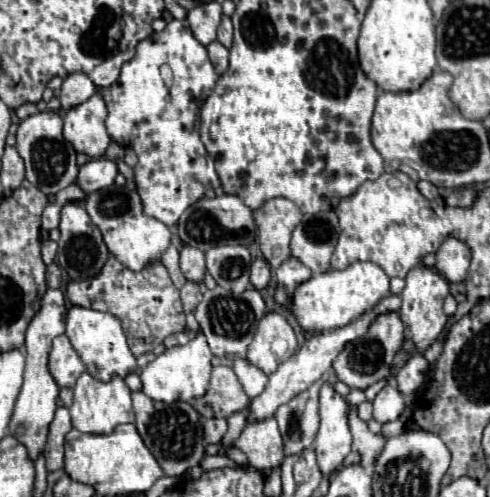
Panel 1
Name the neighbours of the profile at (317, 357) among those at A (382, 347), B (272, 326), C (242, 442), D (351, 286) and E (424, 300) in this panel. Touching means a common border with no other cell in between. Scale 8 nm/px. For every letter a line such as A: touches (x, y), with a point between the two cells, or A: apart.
A: touches (360, 336)
B: touches (287, 359)
C: touches (261, 419)
D: touches (347, 323)
E: touches (400, 302)

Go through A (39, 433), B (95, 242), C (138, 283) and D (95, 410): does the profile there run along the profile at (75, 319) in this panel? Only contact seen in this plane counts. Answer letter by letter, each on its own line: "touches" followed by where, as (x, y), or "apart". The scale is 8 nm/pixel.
A: touches (64, 319)
B: apart
C: touches (112, 315)
D: touches (103, 381)

